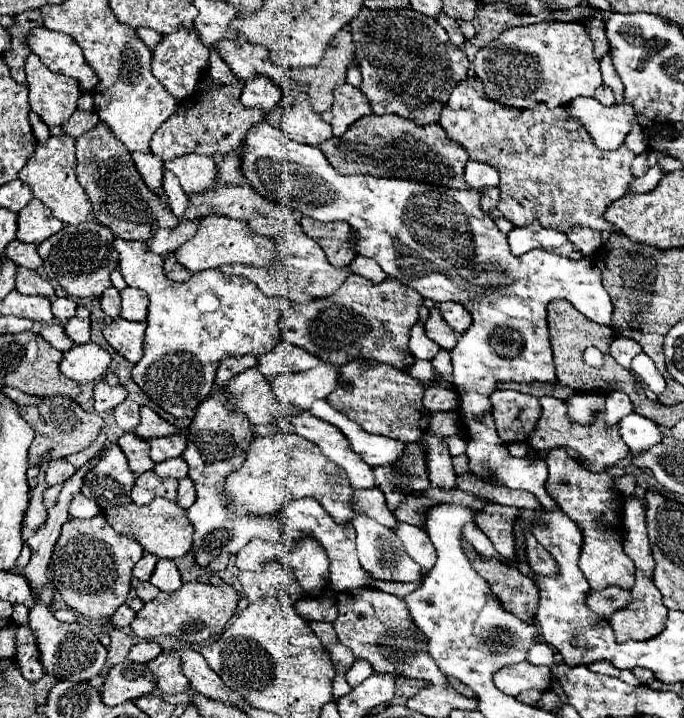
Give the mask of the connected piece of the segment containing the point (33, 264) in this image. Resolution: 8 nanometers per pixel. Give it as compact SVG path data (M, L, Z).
M12 240L4 252L6 258L10 258L16 266L24 266L30 270L36 270L42 264L42 258L38 256L36 244L26 244L20 240Z

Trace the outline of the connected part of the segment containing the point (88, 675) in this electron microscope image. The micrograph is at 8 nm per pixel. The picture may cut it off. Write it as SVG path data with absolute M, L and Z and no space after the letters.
M36 600L36 604L30 608L28 626L32 628L32 632L38 640L40 660L48 674L58 676L58 680L82 682L82 680L92 680L94 676L98 676L102 672L108 650L102 646L102 642L96 638L96 634L90 628L86 628L78 622L76 624L58 622L42 600Z

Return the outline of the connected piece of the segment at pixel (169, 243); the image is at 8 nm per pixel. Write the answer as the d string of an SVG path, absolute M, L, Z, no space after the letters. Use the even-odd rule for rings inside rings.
M196 218L196 220L184 220L180 222L176 228L172 230L158 230L154 234L154 238L148 240L148 246L152 252L160 254L162 258L166 258L174 248L178 248L182 242L186 242L190 236L194 236L196 232L196 226L202 218Z

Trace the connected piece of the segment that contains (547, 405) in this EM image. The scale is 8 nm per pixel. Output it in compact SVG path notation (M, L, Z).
M542 396L540 404L542 404L542 416L538 420L538 426L534 428L534 434L528 436L528 444L536 452L546 452L552 448L570 448L578 454L578 462L592 472L596 472L596 464L606 464L606 456L620 456L630 452L622 436L618 436L618 424L606 426L604 412L596 416L594 424L584 426L584 424L574 424L574 420L568 420L566 400L558 400L554 396Z

